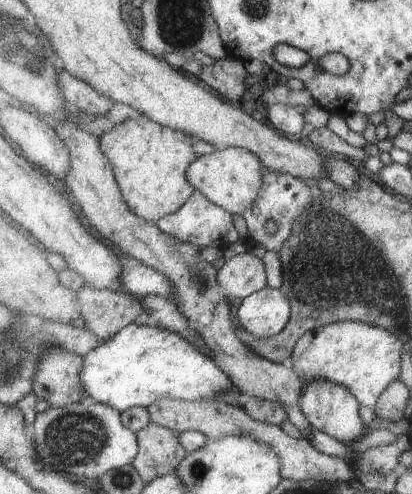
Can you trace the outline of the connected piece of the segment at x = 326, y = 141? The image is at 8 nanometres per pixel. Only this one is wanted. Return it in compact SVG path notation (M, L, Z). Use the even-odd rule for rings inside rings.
M328 125L315 128L308 138L311 143L317 146L320 150L329 153L329 155L345 157L358 164L364 164L368 157L371 157L371 155L367 154L363 148L349 145L349 143L347 143L342 137L339 137L337 133L333 133Z

